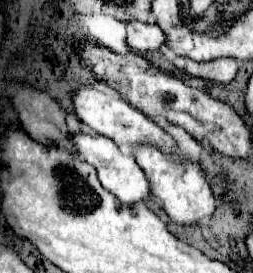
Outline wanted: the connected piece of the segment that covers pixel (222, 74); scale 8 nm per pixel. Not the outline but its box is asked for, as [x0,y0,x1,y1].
[173,58,237,84]

